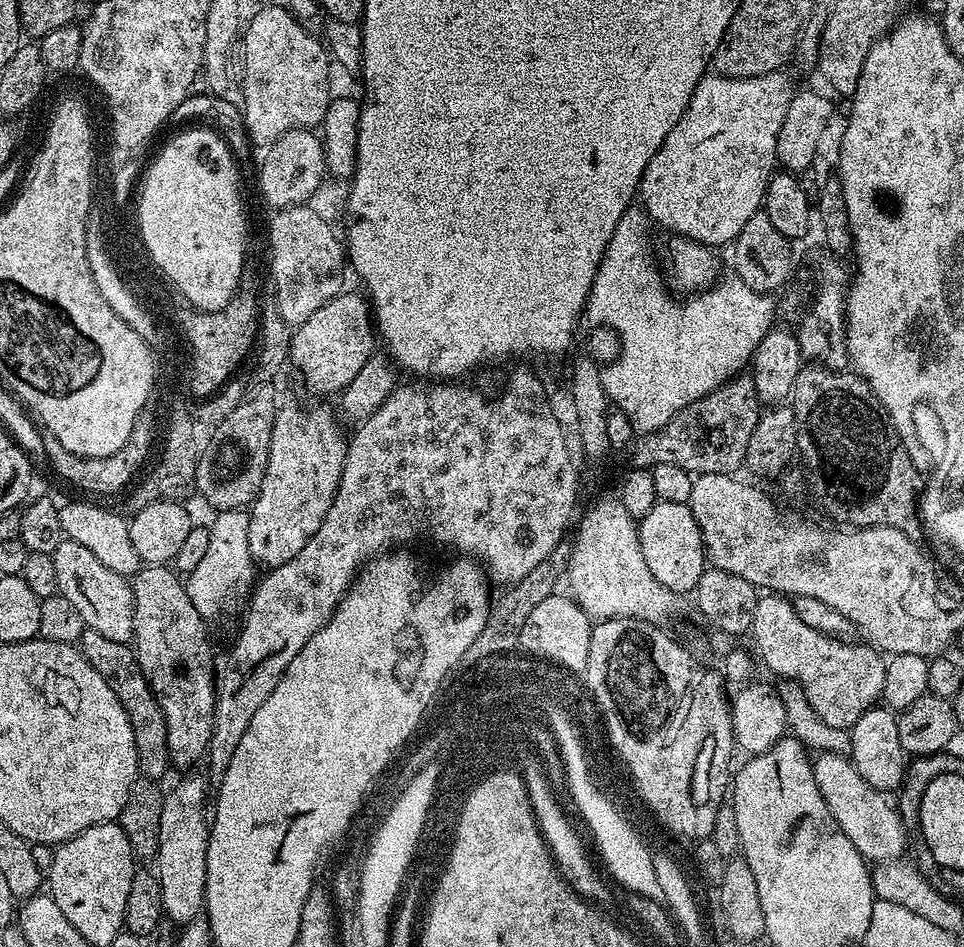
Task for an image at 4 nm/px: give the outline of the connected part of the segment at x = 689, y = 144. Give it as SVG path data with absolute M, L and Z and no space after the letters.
M781 70L771 72L765 76L755 76L754 78L734 78L733 76L705 74L701 78L694 90L694 94L690 98L690 102L686 106L686 110L682 114L682 118L678 122L678 126L674 126L674 130L670 130L670 134L666 134L666 142L662 142L658 154L654 154L654 158L650 158L650 166L646 166L644 177L640 180L639 199L641 201L644 199L642 207L655 223L657 220L662 227L669 228L672 232L677 232L675 234L677 237L694 240L697 244L709 246L725 244L725 246L728 246L735 241L736 235L742 230L742 226L746 226L746 222L750 222L750 218L754 218L754 214L761 211L768 179L774 175L778 168L776 163L778 130L782 130L782 122L786 122L786 110L790 106L794 95L792 80L786 73L787 71Z

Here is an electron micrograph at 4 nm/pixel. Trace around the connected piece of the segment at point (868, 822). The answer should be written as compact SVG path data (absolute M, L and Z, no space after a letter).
M835 752L819 753L815 757L812 770L818 784L818 790L826 802L834 822L840 827L842 834L846 834L846 838L850 838L850 842L854 842L858 854L862 854L865 861L868 862L899 861L903 857L900 855L904 852L906 830L902 826L900 816L896 813L893 801L885 793L879 792L874 786L870 786L870 782L866 782L862 778L862 774L858 774L858 770L852 764L851 759L848 759L845 755Z

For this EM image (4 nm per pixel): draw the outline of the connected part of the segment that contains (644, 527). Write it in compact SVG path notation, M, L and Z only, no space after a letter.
M657 502L654 510L646 514L638 522L642 558L646 558L646 566L650 566L650 574L677 594L695 593L698 578L702 578L706 567L704 543L698 530L698 522L694 522L694 514L687 504L678 502Z

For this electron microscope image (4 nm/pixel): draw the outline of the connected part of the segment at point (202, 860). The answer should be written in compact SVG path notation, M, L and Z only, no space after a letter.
M203 775L188 776L176 784L173 792L169 791L162 802L162 823L159 826L159 850L154 857L159 884L162 886L162 904L165 917L178 926L188 924L201 915L204 910L206 880L206 850L208 849L208 830L210 827L210 792L209 781Z

